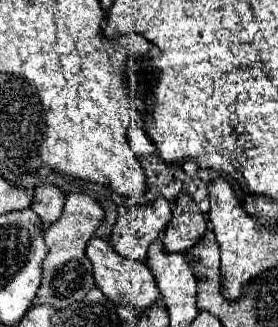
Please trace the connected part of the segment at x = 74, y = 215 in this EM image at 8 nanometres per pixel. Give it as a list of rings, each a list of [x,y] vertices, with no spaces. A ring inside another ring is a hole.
[[[69,193],[63,215],[51,223],[45,231],[45,243],[49,247],[49,255],[43,261],[43,281],[37,291],[33,305],[51,305],[55,309],[65,309],[73,301],[81,301],[87,291],[95,285],[93,267],[85,255],[85,245],[93,237],[95,229],[103,223],[105,211],[101,205],[85,193]]]

